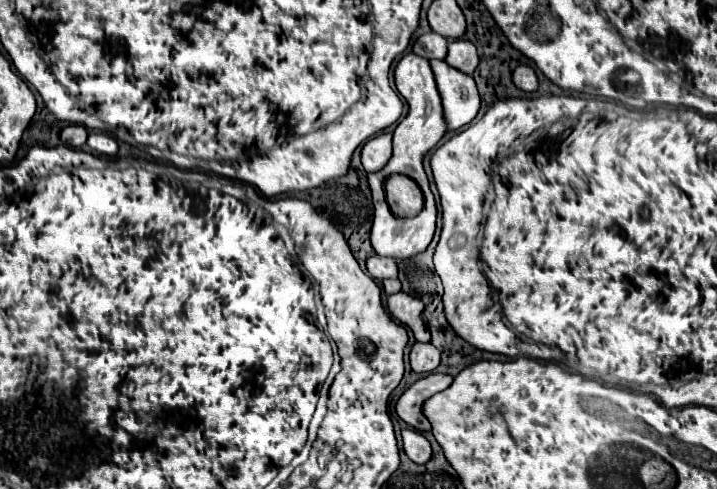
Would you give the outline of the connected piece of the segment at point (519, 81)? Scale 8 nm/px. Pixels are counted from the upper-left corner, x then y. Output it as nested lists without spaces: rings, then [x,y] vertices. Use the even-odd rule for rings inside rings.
[[[517,66],[513,70],[513,82],[523,92],[535,92],[537,90],[537,76],[531,66]]]

